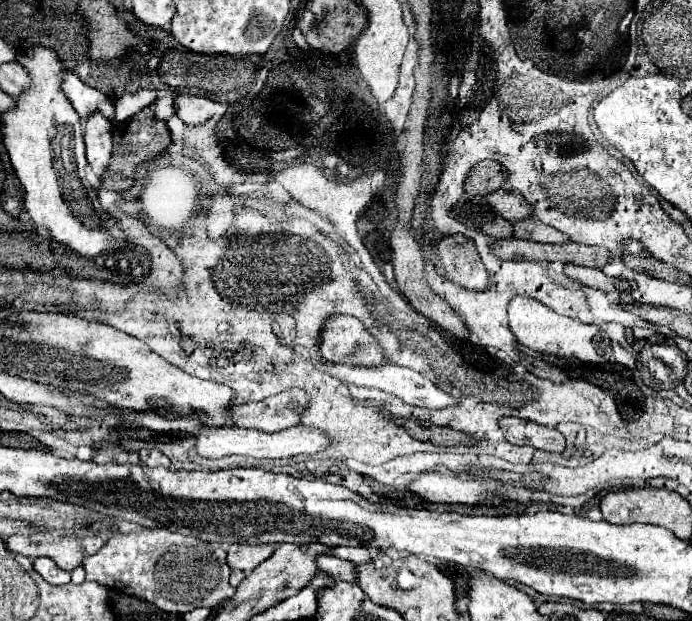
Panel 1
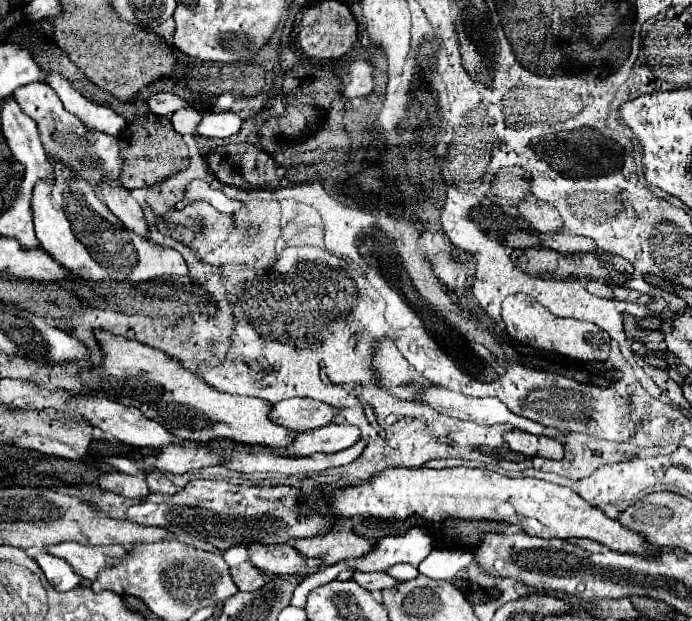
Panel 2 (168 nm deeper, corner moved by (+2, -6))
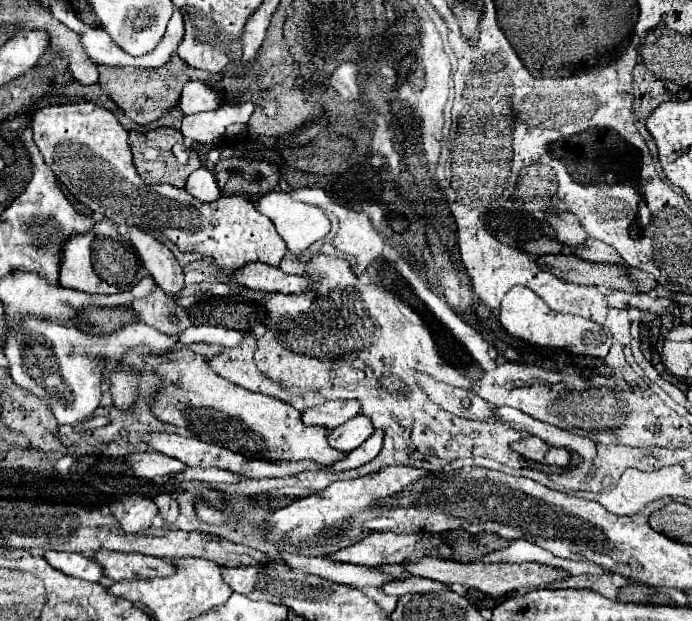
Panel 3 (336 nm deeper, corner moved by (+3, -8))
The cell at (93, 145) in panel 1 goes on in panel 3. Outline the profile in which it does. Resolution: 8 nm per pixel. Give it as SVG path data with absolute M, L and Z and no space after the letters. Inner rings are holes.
M130 225L128 231L130 231L130 241L136 247L148 273L162 287L164 293L174 297L184 287L184 273L172 251L144 229Z

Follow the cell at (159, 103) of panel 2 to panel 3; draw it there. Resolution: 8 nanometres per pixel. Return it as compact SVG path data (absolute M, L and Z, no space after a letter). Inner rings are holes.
M186 83L182 89L180 97L180 109L190 115L190 113L200 113L200 111L212 111L218 109L222 103L218 95L208 89L204 83Z

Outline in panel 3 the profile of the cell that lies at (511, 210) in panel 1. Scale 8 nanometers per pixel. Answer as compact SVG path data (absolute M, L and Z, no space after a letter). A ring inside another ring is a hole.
M552 211L552 213L548 213L546 223L554 229L554 237L564 245L576 247L576 245L582 245L588 239L586 231L580 227L578 219L572 213Z

